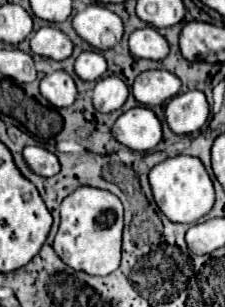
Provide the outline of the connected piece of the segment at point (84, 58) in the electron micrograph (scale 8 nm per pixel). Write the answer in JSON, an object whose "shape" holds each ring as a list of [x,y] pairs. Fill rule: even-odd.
{"shape":[[[99,50],[81,52],[75,60],[75,72],[81,80],[99,80],[107,72],[107,60]]]}

